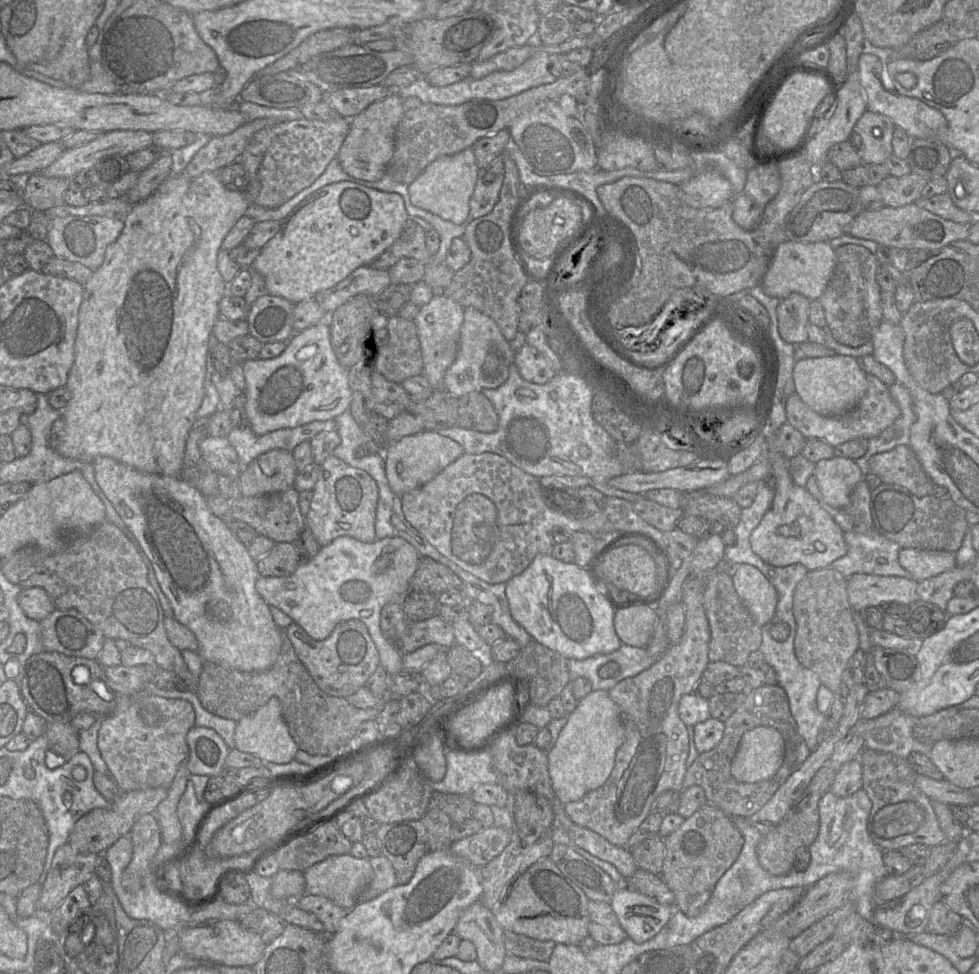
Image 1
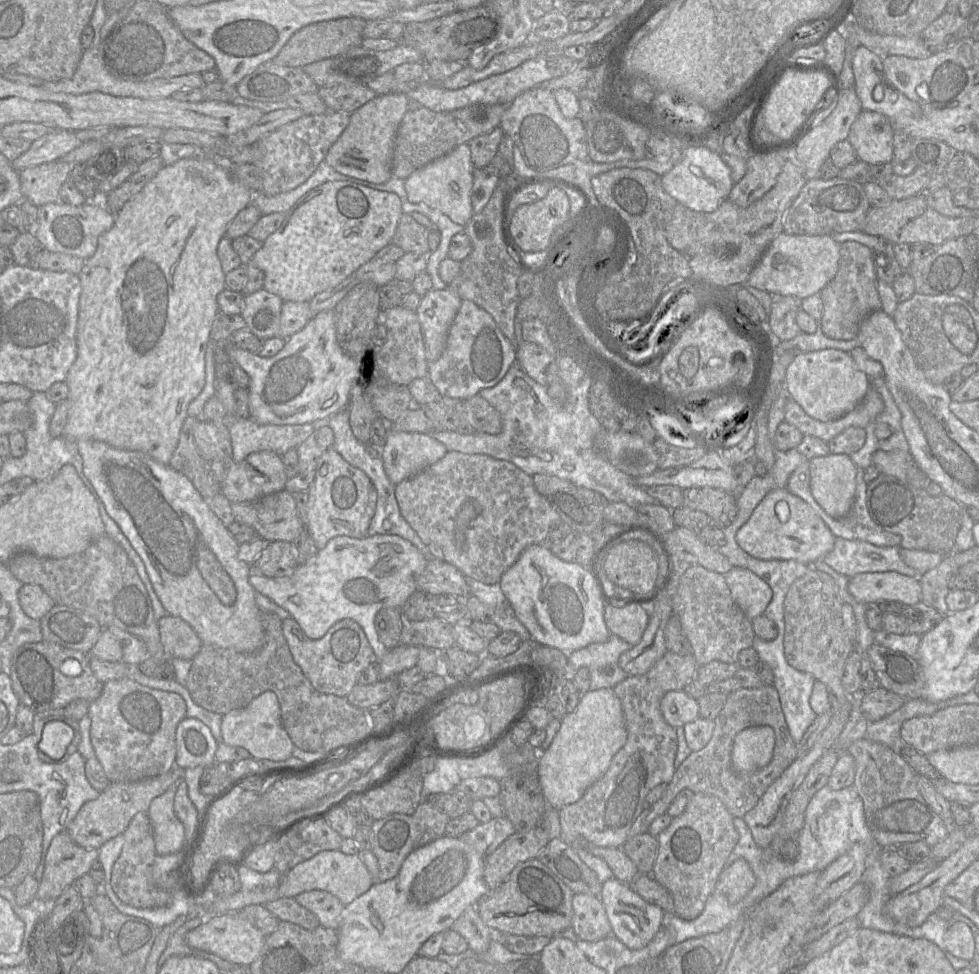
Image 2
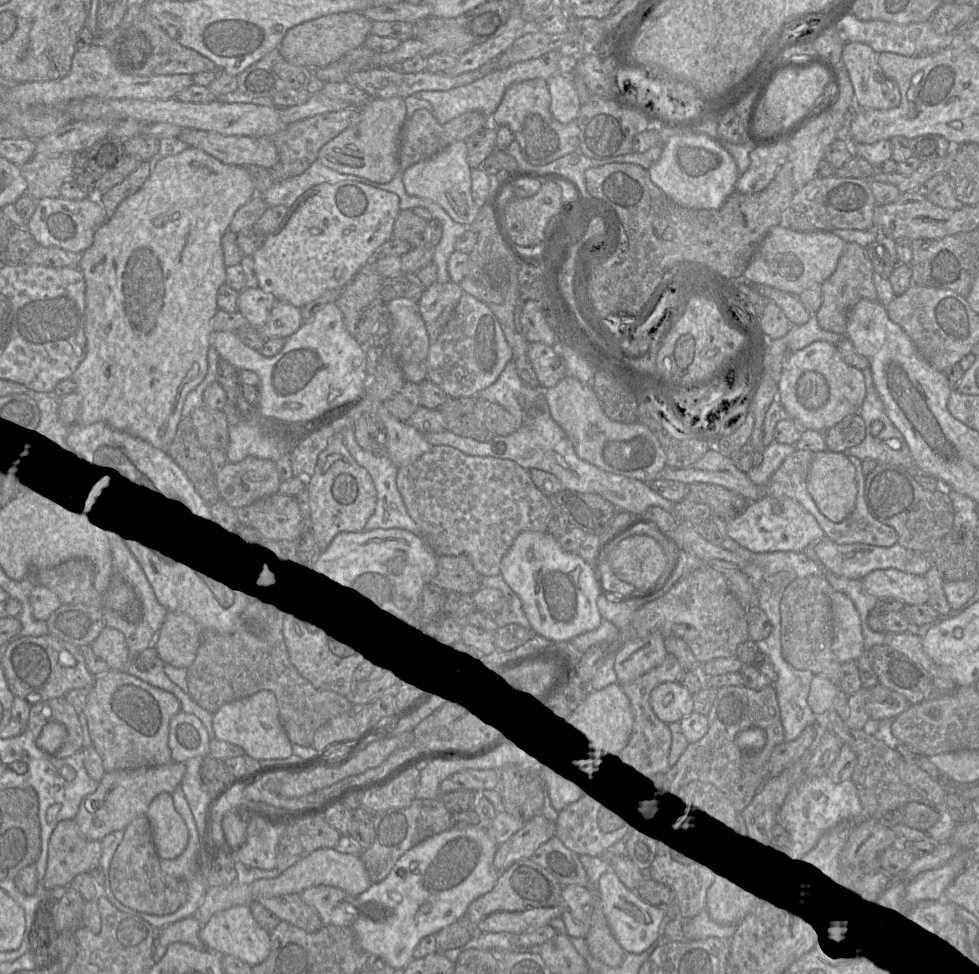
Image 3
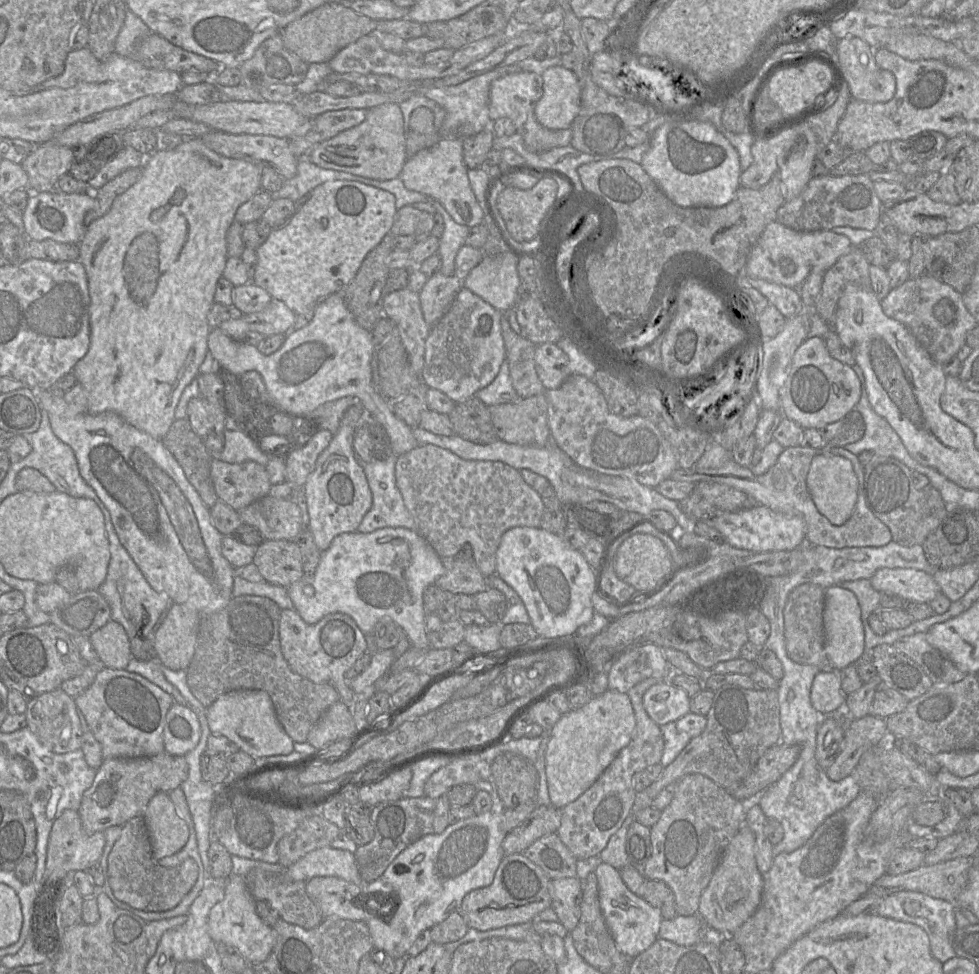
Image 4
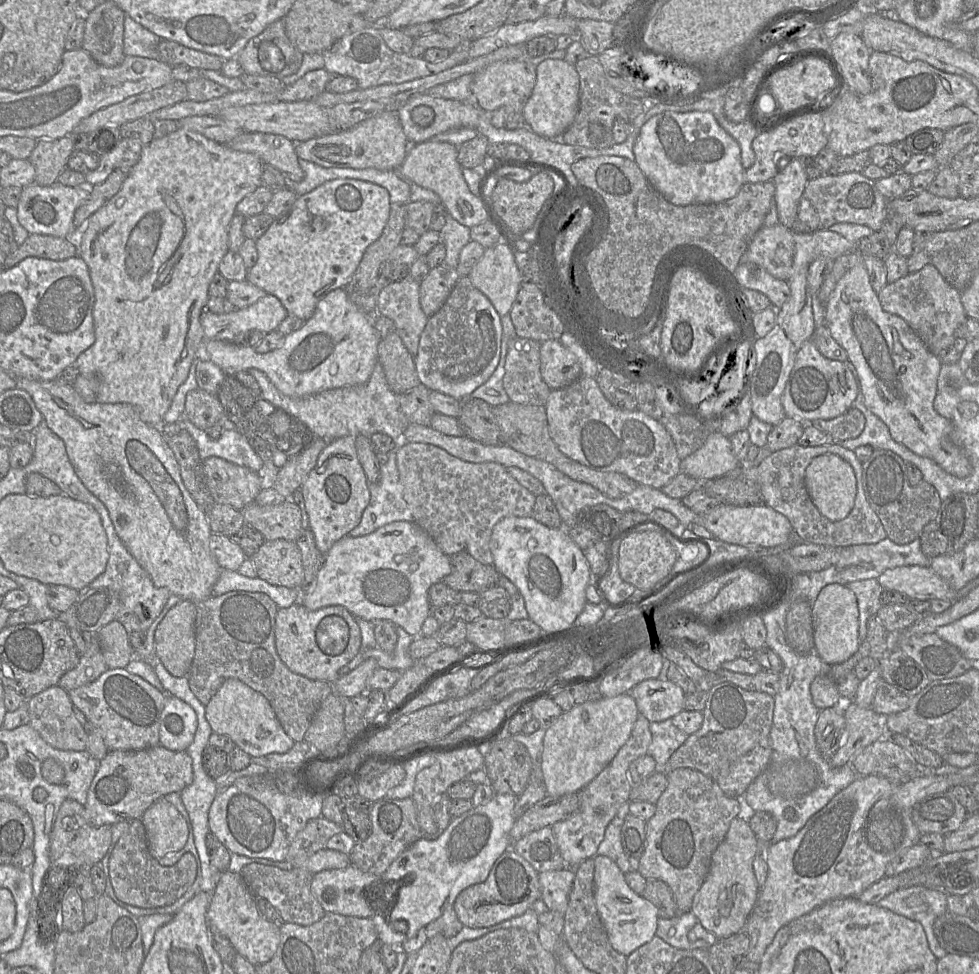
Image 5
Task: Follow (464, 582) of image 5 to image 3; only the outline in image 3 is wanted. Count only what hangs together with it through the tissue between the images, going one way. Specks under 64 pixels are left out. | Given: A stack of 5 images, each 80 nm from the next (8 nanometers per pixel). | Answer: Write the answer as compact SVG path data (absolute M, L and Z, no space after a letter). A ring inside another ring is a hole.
M438 556L437 574L429 584L444 592L473 595L481 589L481 577L466 556Z

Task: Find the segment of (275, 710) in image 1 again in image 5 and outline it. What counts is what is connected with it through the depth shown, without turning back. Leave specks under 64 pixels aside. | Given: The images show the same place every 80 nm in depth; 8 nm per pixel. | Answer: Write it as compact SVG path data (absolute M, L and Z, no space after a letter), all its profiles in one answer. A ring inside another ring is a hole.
M229 678L223 682L205 706L205 717L214 733L229 736L236 746L251 757L261 757L270 753L283 754L295 743L285 733L269 701L236 678Z

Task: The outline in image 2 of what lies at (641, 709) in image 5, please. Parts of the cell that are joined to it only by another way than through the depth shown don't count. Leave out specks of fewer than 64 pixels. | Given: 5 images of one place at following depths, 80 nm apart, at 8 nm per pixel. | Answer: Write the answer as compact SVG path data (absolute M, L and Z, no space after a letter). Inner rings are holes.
M685 689L667 692L660 702L660 709L666 722L675 728L699 717L698 701Z

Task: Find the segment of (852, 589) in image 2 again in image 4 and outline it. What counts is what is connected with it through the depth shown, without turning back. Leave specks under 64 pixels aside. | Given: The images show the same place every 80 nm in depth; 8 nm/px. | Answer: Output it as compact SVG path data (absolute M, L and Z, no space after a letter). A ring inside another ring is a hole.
M881 568L870 578L872 587L900 596L907 602L930 603L941 591L932 574L912 568Z

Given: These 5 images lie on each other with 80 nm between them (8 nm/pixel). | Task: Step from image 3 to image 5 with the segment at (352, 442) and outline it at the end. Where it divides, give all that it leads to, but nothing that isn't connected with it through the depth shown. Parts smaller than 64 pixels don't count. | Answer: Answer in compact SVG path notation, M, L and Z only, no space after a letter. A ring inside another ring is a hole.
M395 446L388 454L388 461L380 464L379 480L375 483L368 481L369 504L359 525L349 532L349 536L365 536L396 521L414 522L412 512L403 498L403 485L397 467L397 449L398 446Z

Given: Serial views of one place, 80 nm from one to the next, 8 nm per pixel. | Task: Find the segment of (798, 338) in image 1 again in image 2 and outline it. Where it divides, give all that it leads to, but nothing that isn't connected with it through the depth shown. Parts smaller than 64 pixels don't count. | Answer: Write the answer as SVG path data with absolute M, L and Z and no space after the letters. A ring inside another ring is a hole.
M774 296L769 316L773 333L782 341L790 340L802 332L796 322L800 300L793 296Z

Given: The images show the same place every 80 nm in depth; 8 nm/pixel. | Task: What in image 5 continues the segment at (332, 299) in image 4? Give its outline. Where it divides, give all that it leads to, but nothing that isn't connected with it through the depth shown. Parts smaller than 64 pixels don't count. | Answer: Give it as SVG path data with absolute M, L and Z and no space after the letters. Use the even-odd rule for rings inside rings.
M344 288L335 289L318 303L313 316L299 330L285 337L280 348L268 353L257 353L253 346L206 340L202 355L226 374L258 369L281 393L292 398L363 385L369 380L378 361L381 339L374 328L374 317L354 305Z

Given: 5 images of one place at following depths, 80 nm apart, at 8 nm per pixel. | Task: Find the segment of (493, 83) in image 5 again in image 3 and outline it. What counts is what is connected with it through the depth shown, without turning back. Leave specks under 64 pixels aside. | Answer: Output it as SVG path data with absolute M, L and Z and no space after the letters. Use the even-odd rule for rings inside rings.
M531 79L511 85L490 117L490 125L507 126L514 134L524 159L544 166L579 150L579 126L575 121L563 124L550 111L551 95L545 79Z

